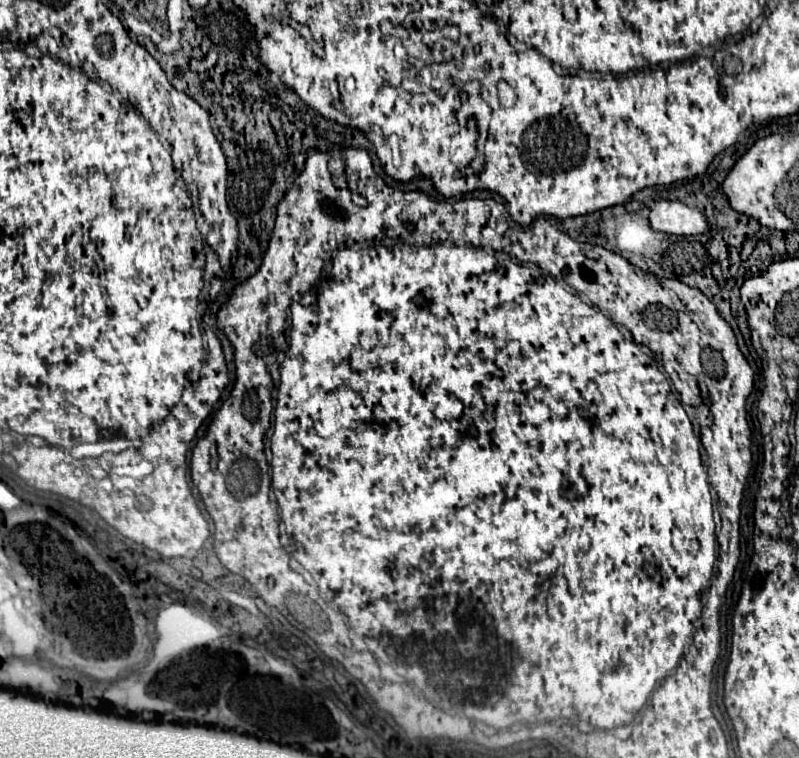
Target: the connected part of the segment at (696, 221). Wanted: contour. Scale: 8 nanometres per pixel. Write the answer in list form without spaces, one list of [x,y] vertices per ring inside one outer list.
[[[657,200],[649,212],[649,226],[667,234],[703,234],[707,220],[697,208],[689,208],[677,200]]]

